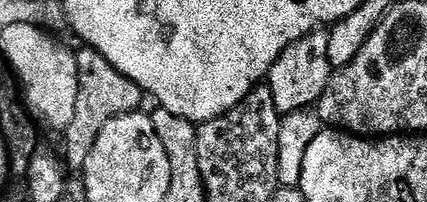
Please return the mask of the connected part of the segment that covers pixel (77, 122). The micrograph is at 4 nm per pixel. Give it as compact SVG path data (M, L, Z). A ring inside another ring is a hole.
M84 46L76 52L78 62L78 106L74 106L74 122L63 129L64 156L69 169L82 170L90 158L90 150L94 150L94 142L98 142L98 134L102 134L102 126L122 114L130 114L141 107L146 94L126 74L114 70L106 58L98 50Z

